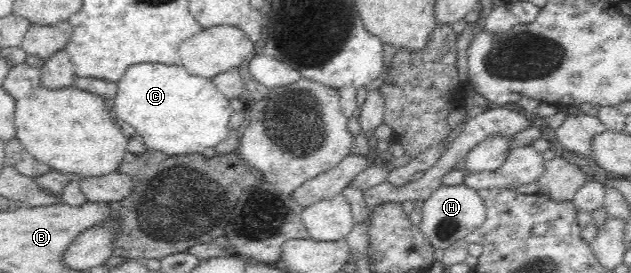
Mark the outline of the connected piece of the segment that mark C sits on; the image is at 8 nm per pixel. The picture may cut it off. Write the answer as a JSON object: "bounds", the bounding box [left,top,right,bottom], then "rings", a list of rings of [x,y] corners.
{"bounds":[110,64,233,156],"rings":[[[133,64],[124,75],[110,107],[112,115],[119,123],[131,124],[150,151],[167,156],[197,154],[227,138],[233,109],[212,80],[190,76],[181,64]]]}

